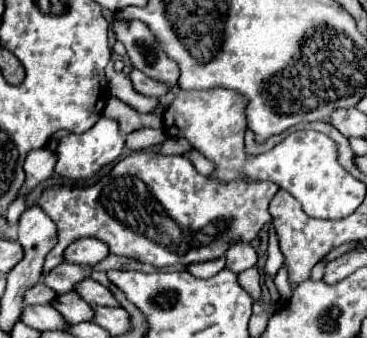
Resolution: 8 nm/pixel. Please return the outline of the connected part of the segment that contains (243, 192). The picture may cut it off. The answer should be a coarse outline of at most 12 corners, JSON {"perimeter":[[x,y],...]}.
{"perimeter":[[132,152],[50,186],[44,274],[78,238],[156,268],[224,256],[272,220],[274,182]]}

